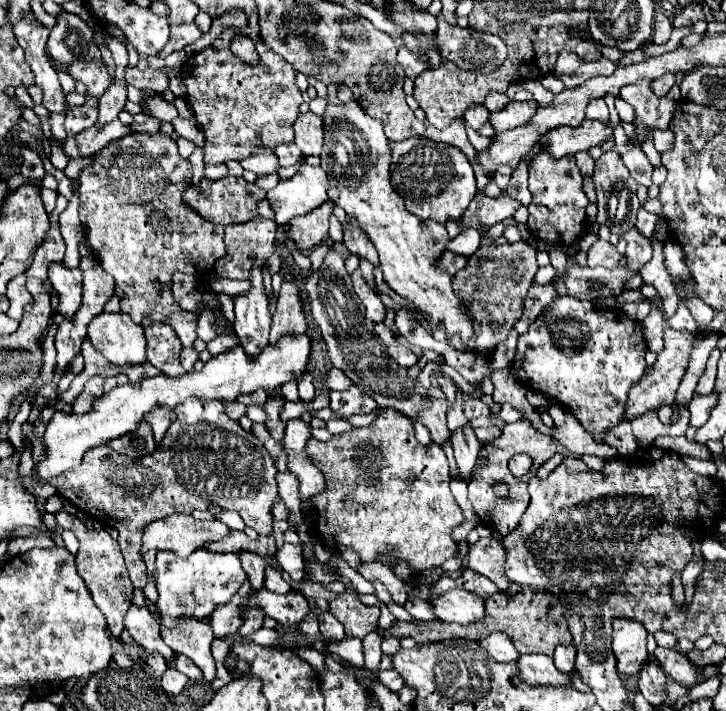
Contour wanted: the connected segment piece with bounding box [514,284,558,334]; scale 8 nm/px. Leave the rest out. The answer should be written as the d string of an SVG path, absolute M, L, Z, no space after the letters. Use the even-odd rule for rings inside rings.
M532 284L526 298L524 298L524 314L518 318L518 324L514 324L514 330L518 334L526 334L530 324L554 302L556 296L558 294L552 288L552 284L546 284L546 286Z

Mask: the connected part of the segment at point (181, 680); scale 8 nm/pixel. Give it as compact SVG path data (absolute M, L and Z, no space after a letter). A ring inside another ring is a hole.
M168 668L168 670L164 672L162 680L160 680L162 688L164 688L168 694L180 694L180 692L184 690L186 682L188 682L188 678L186 678L184 674L180 674L178 670L172 670L172 668Z

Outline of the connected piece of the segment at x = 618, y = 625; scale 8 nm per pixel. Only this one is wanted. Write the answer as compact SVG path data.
M614 618L612 628L612 648L618 660L618 672L638 674L648 660L646 628L636 620L626 618Z

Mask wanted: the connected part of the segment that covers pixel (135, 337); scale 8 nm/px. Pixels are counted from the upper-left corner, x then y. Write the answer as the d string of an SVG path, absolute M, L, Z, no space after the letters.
M98 314L88 326L88 336L94 348L116 366L146 362L144 328L134 324L128 314Z

